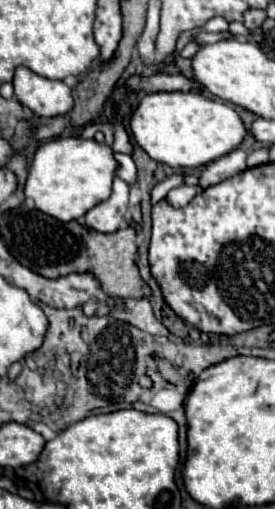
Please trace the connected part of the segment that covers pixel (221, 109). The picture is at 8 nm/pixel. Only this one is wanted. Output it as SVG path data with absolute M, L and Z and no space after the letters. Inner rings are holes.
M155 92L145 96L133 112L131 132L137 144L157 162L167 164L171 168L197 168L207 166L209 162L229 154L239 148L247 136L247 128L235 108L223 100L211 100L197 92Z

